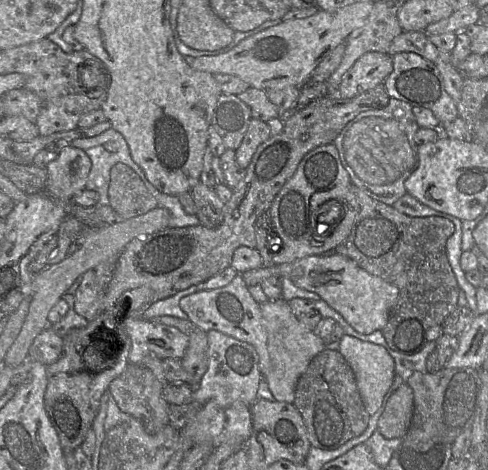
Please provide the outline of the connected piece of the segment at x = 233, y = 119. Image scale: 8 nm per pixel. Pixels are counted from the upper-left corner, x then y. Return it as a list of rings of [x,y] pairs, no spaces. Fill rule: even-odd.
[[[222,93],[212,117],[212,125],[227,149],[237,150],[252,119],[250,107],[237,95]]]

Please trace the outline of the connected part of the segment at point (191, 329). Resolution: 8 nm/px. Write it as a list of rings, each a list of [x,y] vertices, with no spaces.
[[[158,316],[149,321],[176,327],[188,336],[189,343],[183,357],[181,358],[181,364],[190,376],[189,385],[196,387],[208,368],[207,332],[196,326],[189,319],[181,319],[174,316]]]

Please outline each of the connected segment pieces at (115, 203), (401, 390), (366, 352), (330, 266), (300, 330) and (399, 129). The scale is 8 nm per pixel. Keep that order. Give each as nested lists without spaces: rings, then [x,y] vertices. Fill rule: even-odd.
[[[117,163],[110,170],[109,205],[129,219],[158,207],[158,202],[132,168]]]
[[[403,383],[388,398],[376,429],[387,439],[403,438],[410,427],[413,412],[413,391]]]
[[[344,334],[338,351],[352,368],[366,411],[372,416],[394,381],[394,360],[378,344]]]
[[[337,253],[332,256],[308,256],[292,263],[262,266],[245,271],[241,276],[248,287],[260,285],[263,280],[269,277],[290,278],[296,286],[318,294],[331,308],[340,313],[353,329],[365,335],[371,334],[374,331],[381,331],[385,327],[390,311],[398,300],[399,293],[395,285],[367,273],[352,259]]]
[[[283,298],[261,303],[260,309],[271,360],[269,371],[264,378],[277,401],[294,403],[296,384],[311,360],[326,348],[325,341],[299,322],[289,302]]]
[[[390,97],[384,108],[358,114],[333,142],[352,183],[370,197],[391,206],[407,193],[405,181],[418,166],[414,135],[420,127],[412,109],[409,103]]]

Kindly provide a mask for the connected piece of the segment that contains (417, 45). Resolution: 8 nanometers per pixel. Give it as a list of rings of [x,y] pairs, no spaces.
[[[402,31],[396,36],[389,48],[388,54],[393,56],[401,52],[413,52],[432,63],[452,64],[452,55],[436,47],[425,31]]]

